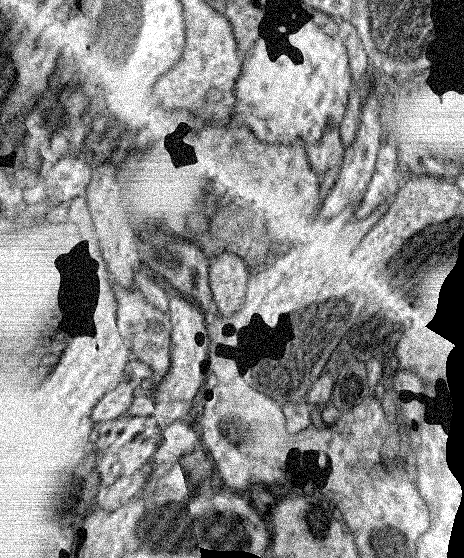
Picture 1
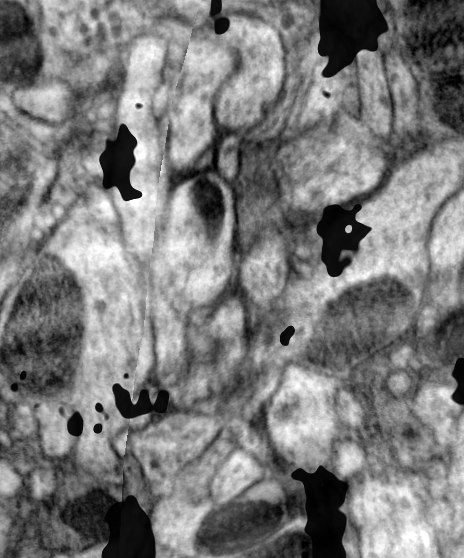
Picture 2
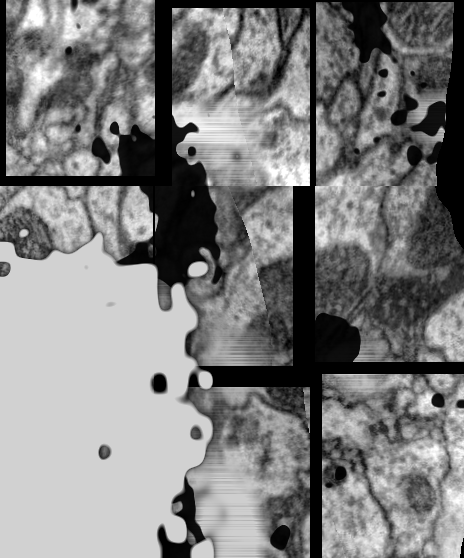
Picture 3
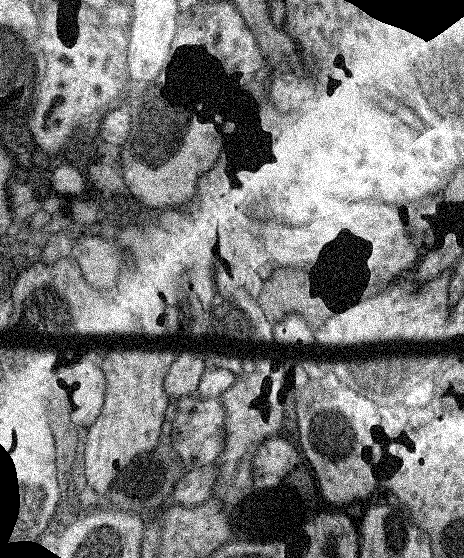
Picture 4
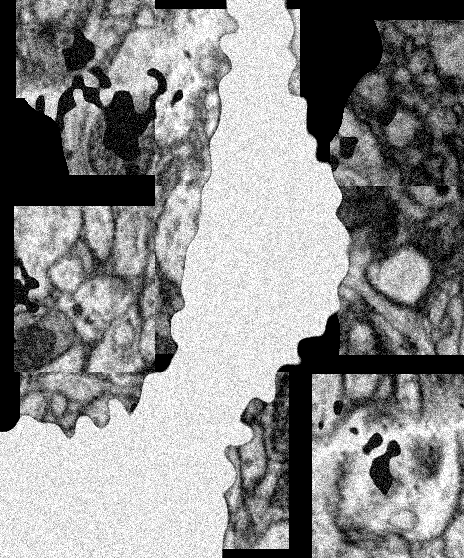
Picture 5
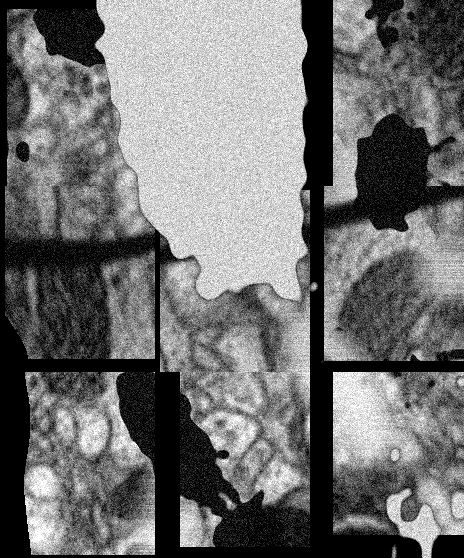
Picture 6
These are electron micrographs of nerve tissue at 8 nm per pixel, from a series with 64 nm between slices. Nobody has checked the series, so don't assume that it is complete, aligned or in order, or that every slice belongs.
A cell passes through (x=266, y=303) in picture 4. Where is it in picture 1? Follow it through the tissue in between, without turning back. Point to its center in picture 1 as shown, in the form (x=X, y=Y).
(x=241, y=231)

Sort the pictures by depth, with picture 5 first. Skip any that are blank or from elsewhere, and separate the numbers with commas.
5, 2, 6, 3, 1, 4

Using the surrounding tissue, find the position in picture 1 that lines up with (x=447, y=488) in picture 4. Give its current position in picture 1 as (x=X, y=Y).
(x=366, y=490)

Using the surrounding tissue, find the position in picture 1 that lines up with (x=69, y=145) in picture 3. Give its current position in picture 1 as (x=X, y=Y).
(x=56, y=145)

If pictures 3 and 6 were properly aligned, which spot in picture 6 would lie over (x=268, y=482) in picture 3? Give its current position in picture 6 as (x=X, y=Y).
(x=361, y=458)

